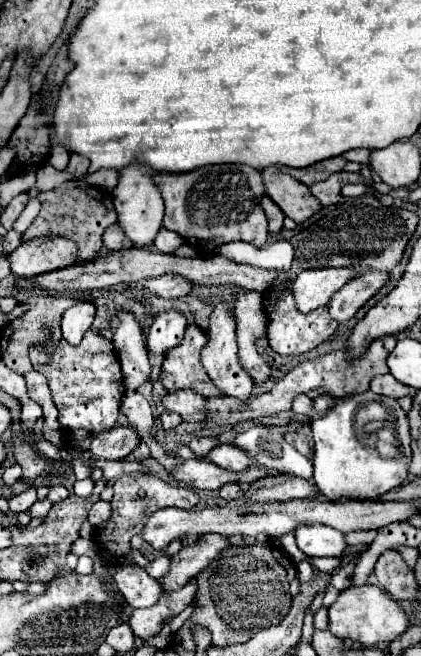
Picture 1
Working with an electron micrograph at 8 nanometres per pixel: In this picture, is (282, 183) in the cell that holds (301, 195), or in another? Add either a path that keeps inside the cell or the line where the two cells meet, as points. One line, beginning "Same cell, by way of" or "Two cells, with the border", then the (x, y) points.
Same cell, by way of (292, 190)

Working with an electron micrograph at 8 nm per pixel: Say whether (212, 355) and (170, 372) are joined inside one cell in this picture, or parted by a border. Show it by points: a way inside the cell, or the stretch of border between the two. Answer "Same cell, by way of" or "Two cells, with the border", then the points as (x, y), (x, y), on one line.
Two cells, with the border (207, 331), (208, 340), (201, 352), (201, 364), (203, 364), (203, 368), (209, 374), (209, 378), (216, 386), (216, 389), (222, 392), (222, 395)

